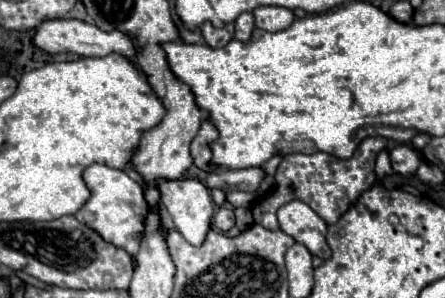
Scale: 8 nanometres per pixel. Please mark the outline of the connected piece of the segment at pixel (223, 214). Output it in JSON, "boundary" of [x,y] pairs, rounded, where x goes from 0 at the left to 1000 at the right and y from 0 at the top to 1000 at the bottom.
{"boundary":[[[494,698],[481,718],[481,765],[494,779],[512,779],[526,758],[526,711],[517,698]]]}

